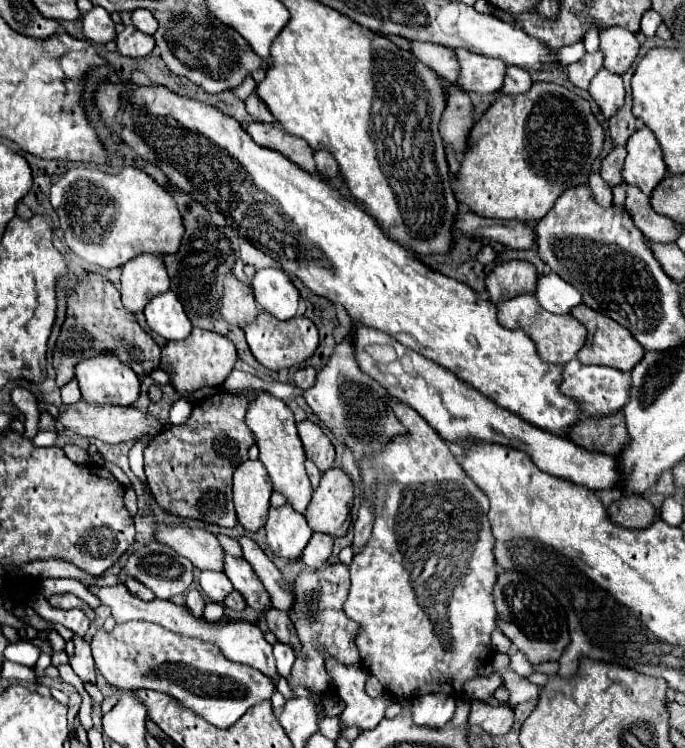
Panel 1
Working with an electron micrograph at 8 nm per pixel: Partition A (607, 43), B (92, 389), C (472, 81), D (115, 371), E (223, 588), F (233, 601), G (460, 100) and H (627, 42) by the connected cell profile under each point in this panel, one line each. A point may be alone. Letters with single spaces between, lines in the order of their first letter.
A H
B D
C
E
F
G

